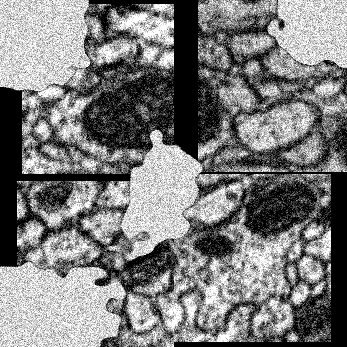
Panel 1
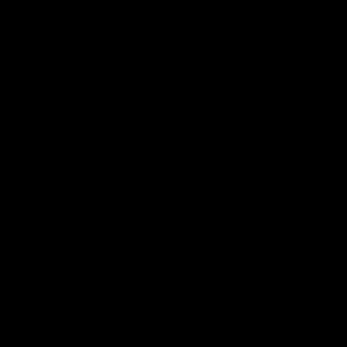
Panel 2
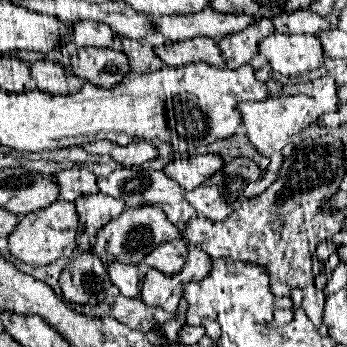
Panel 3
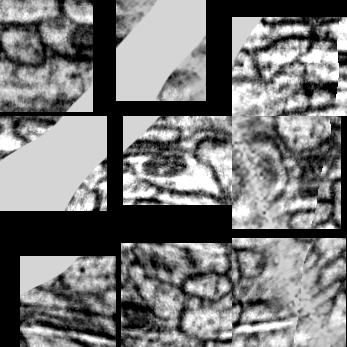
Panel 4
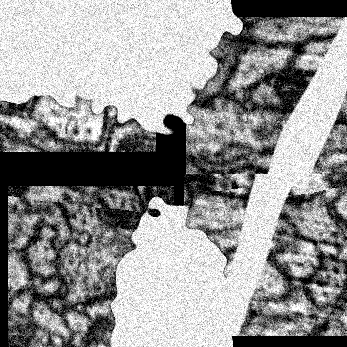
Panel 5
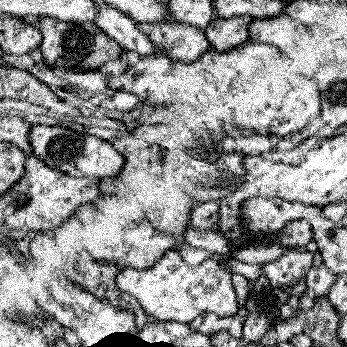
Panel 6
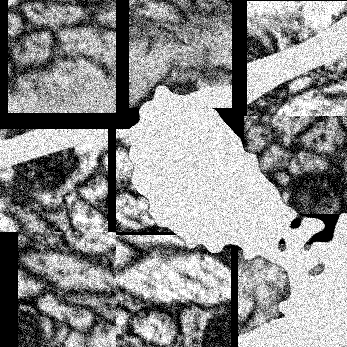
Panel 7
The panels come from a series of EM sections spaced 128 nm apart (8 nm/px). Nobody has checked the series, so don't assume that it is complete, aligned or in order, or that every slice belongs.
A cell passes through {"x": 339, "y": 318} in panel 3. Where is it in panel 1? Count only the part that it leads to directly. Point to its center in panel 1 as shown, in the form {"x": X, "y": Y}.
{"x": 276, "y": 318}

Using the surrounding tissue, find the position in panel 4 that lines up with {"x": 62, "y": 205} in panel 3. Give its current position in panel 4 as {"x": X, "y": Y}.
{"x": 87, "y": 195}

